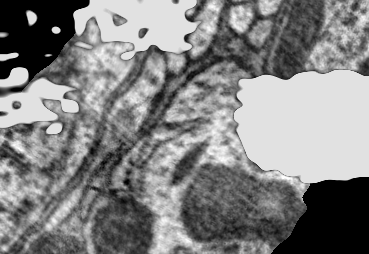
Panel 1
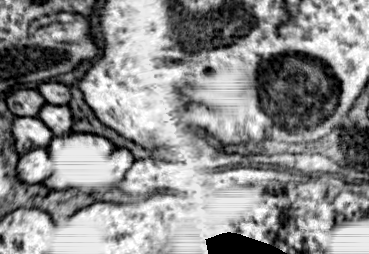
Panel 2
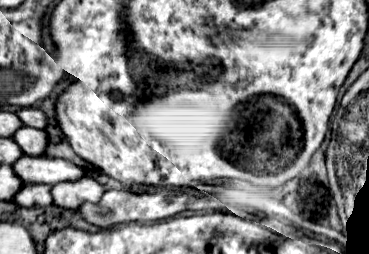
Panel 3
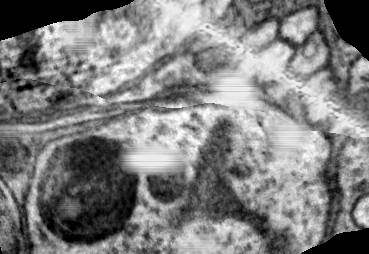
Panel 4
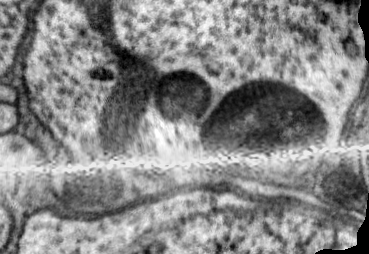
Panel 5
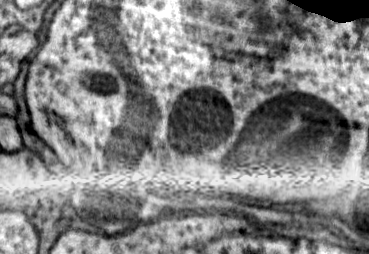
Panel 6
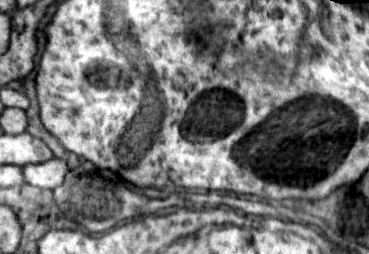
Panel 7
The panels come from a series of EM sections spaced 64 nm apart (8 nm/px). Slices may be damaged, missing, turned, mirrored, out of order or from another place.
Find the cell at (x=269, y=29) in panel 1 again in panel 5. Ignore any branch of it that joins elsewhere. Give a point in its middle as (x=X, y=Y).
(x=6, y=93)

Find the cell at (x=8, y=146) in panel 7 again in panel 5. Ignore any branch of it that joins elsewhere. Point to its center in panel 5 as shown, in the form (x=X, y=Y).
(x=11, y=150)

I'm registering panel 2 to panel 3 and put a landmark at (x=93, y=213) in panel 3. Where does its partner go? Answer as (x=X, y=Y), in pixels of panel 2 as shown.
(x=118, y=190)

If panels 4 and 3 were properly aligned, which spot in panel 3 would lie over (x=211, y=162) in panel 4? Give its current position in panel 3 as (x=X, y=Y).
(x=132, y=113)

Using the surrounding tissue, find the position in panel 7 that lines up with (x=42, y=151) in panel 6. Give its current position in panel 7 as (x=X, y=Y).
(x=51, y=135)

